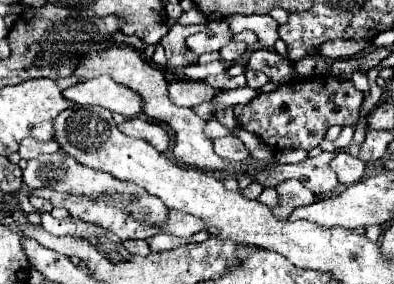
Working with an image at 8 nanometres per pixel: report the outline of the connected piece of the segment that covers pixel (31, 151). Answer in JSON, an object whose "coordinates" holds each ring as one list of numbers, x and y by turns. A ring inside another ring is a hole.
{"coordinates":[[25,138,19,146,19,154,21,158,25,160,31,160,31,158,37,158,39,154,45,154,45,152,57,152,59,150,59,144,55,140,49,140,49,142,39,142,35,138]]}

